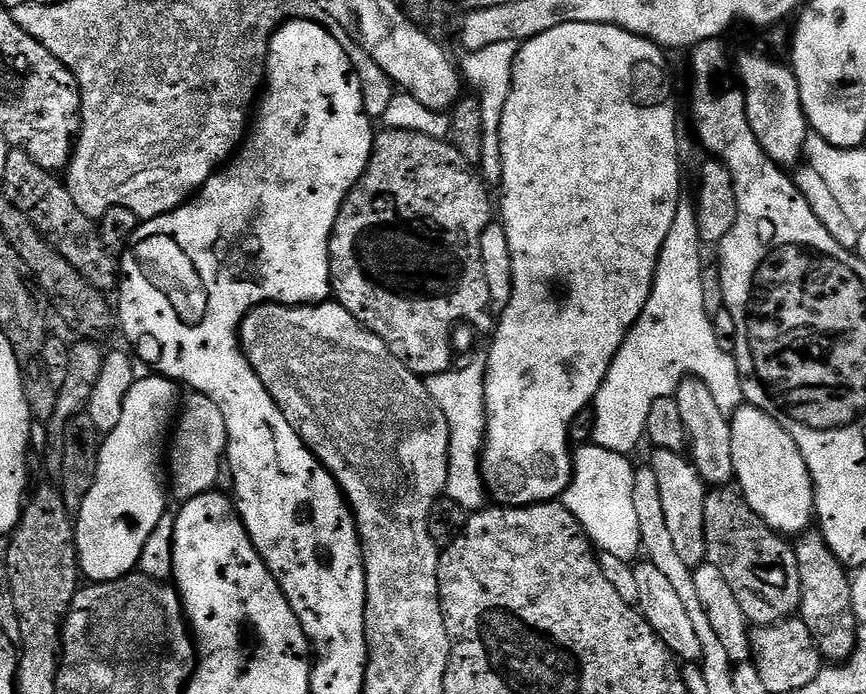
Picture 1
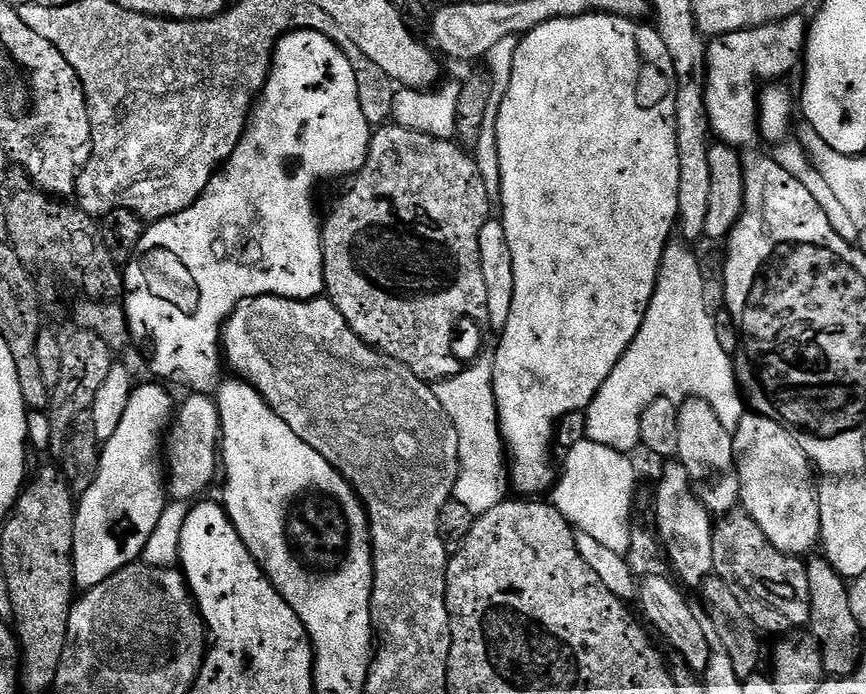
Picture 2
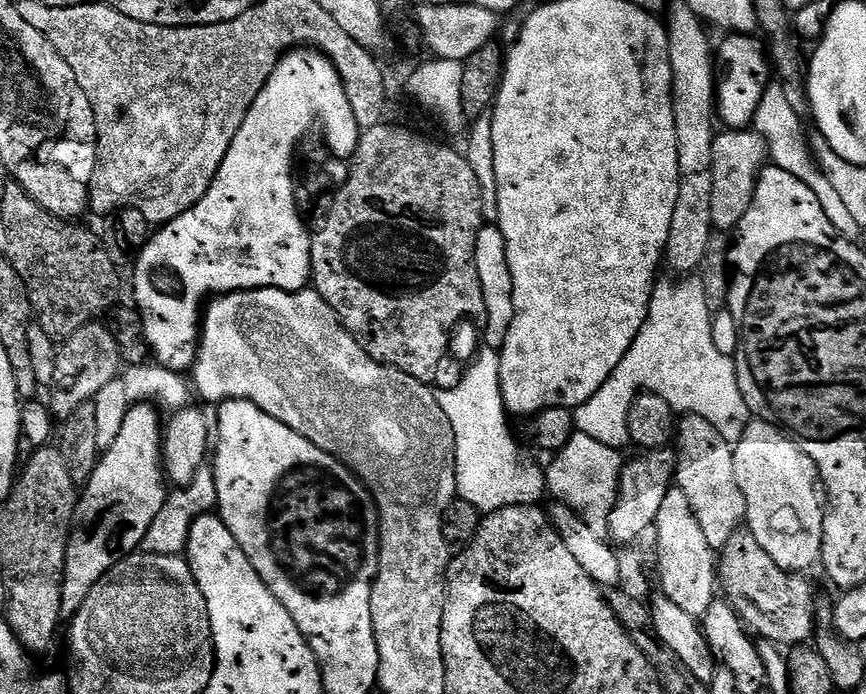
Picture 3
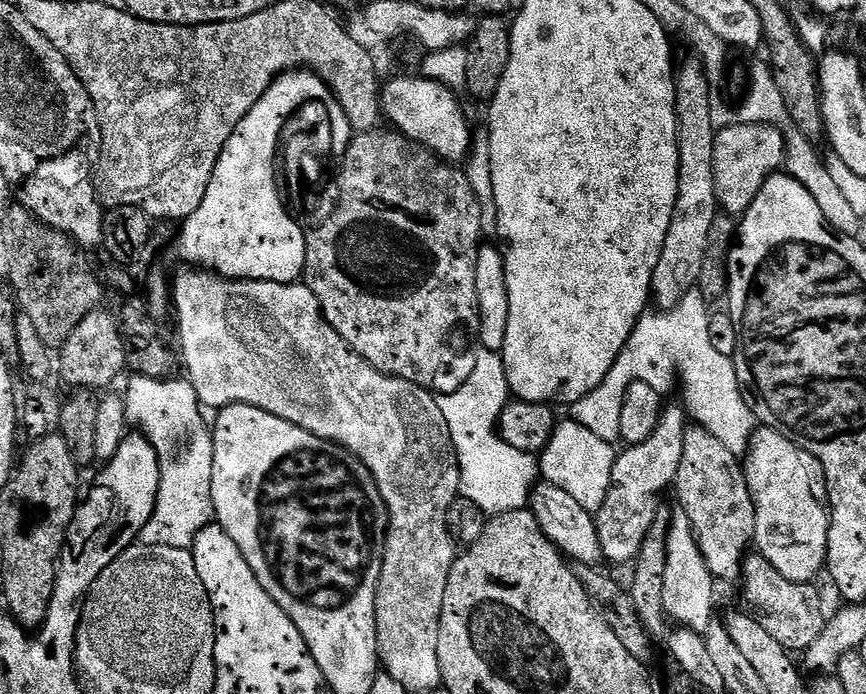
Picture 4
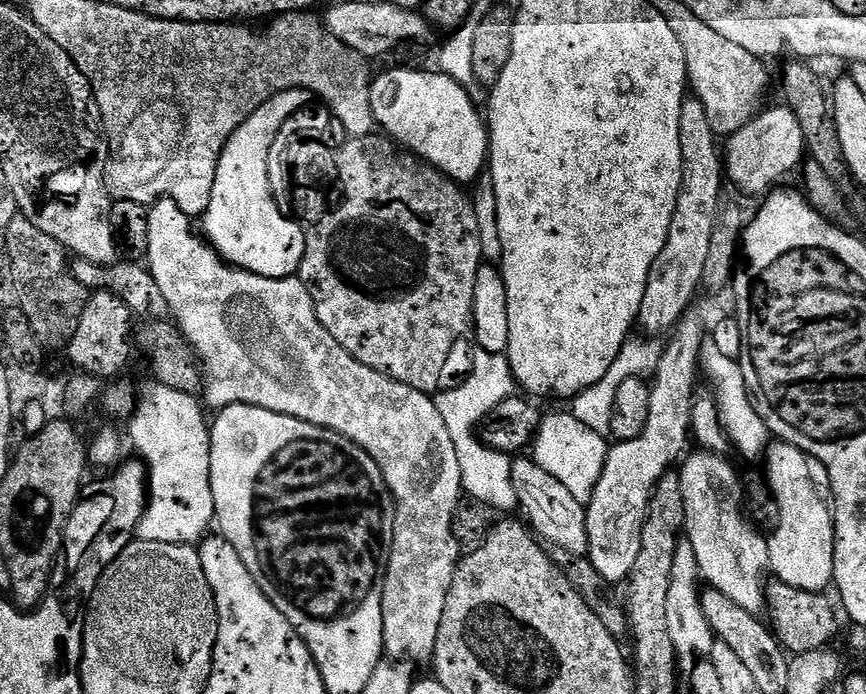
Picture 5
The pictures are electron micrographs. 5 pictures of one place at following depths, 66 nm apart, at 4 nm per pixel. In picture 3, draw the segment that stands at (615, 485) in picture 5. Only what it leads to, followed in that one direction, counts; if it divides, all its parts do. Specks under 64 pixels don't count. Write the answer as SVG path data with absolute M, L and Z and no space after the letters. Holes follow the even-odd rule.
M673 449L651 451L646 460L627 461L620 473L618 494L613 511L608 520L607 533L623 546L630 544L644 529L656 523L659 507L673 485L676 456Z

